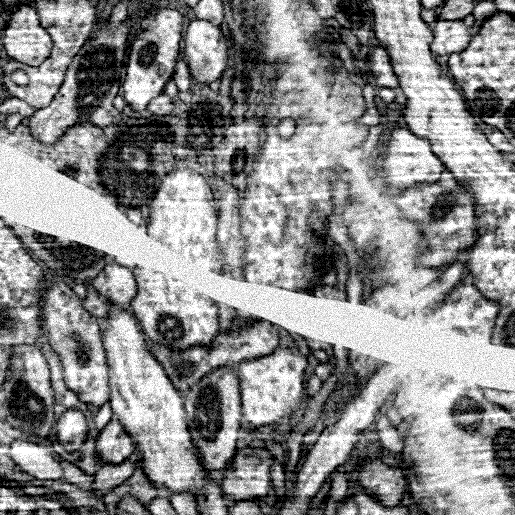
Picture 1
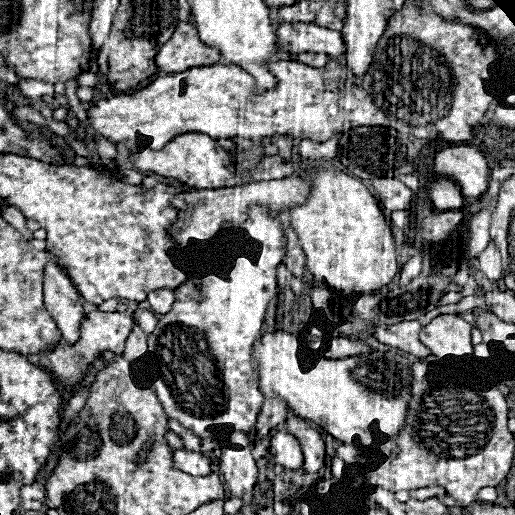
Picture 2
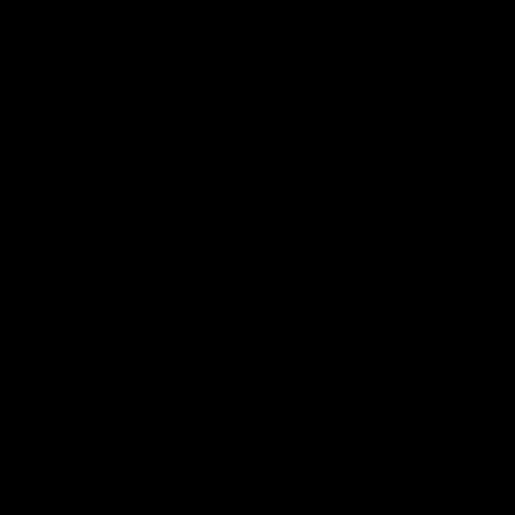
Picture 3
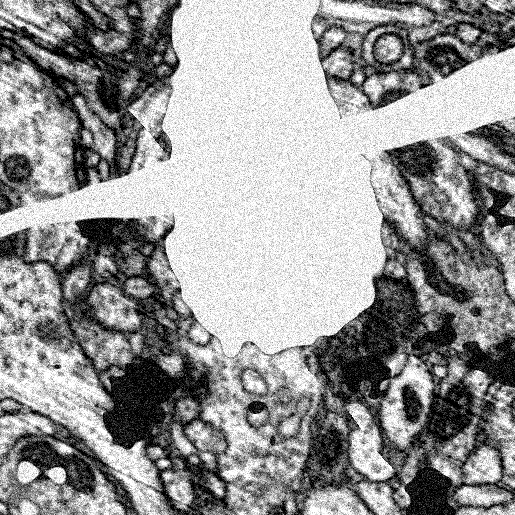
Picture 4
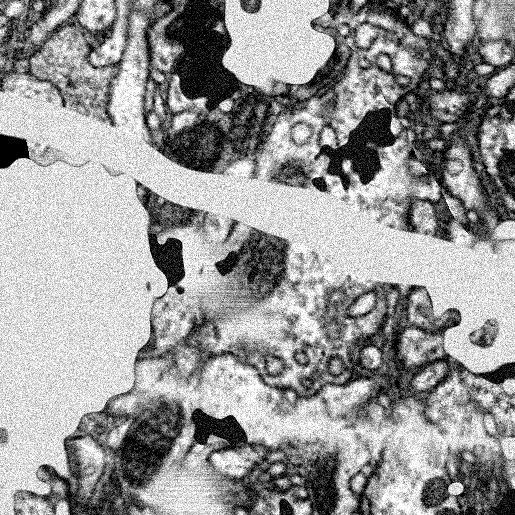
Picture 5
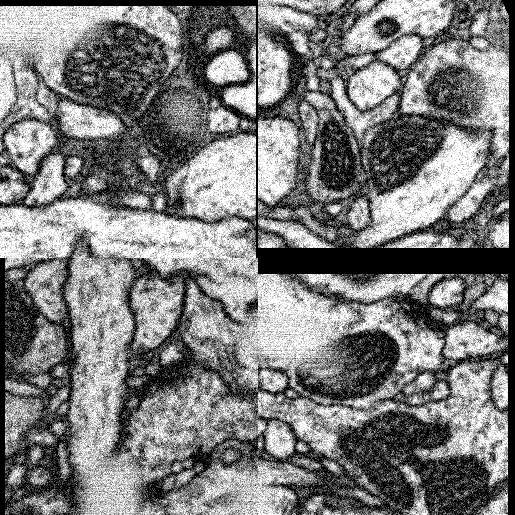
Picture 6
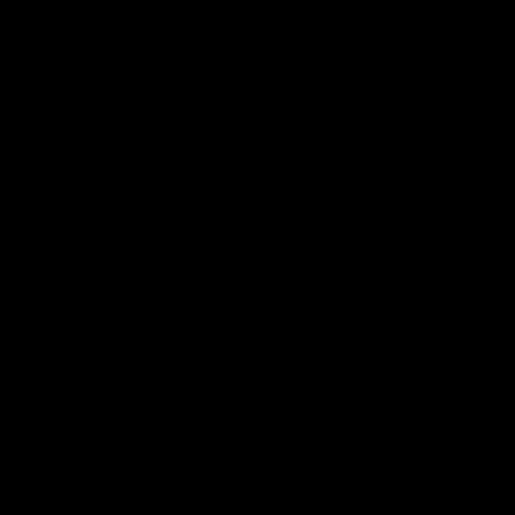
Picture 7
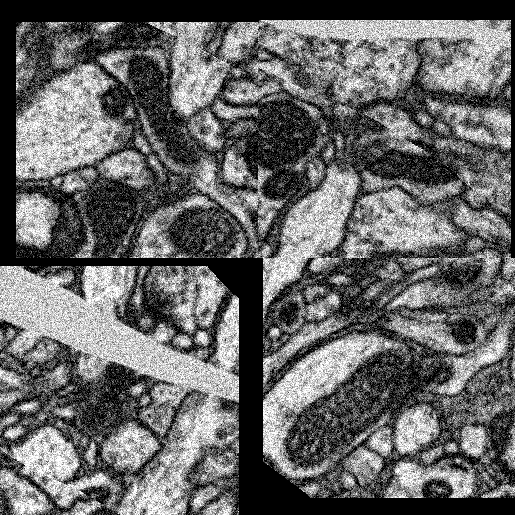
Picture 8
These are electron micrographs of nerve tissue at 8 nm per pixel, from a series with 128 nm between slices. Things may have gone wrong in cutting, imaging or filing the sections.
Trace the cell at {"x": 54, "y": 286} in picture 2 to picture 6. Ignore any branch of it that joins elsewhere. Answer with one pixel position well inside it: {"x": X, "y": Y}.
{"x": 276, "y": 473}

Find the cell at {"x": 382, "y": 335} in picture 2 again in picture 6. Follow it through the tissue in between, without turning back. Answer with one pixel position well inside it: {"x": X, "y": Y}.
{"x": 359, "y": 123}

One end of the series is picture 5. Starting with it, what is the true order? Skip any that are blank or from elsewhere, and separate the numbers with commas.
5, 4, 1, 8, 6, 2

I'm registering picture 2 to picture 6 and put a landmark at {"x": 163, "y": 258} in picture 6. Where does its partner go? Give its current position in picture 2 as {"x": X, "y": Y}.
{"x": 235, "y": 161}

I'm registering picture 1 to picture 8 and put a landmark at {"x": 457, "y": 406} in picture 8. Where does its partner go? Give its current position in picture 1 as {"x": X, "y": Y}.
{"x": 197, "y": 103}

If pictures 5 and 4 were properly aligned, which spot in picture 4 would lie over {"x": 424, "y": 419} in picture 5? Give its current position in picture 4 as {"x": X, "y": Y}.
{"x": 55, "y": 259}

